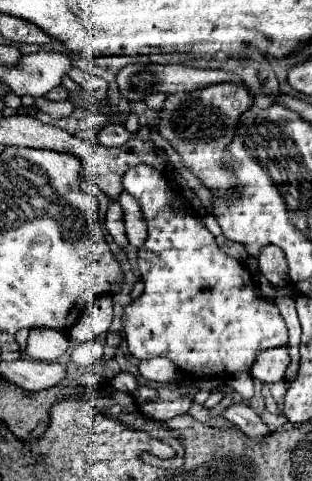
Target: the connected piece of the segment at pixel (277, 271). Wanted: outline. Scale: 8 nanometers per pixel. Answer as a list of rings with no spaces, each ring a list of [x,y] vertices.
[[[265,245],[259,253],[261,275],[269,279],[271,285],[287,285],[287,261],[283,251],[275,245]]]

